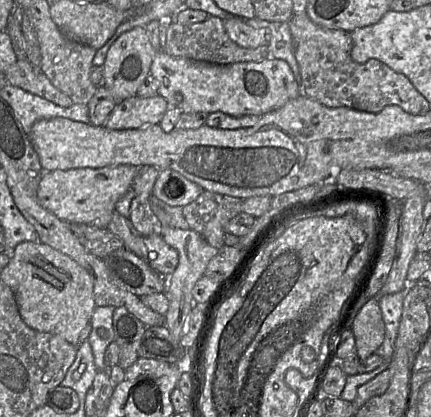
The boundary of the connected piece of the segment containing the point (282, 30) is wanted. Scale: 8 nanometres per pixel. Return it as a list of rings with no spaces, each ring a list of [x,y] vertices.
[[[257,17],[245,21],[249,26],[256,29],[269,29],[270,40],[268,47],[270,57],[286,61],[299,81],[299,67],[294,53],[294,43],[288,22],[260,20]]]

